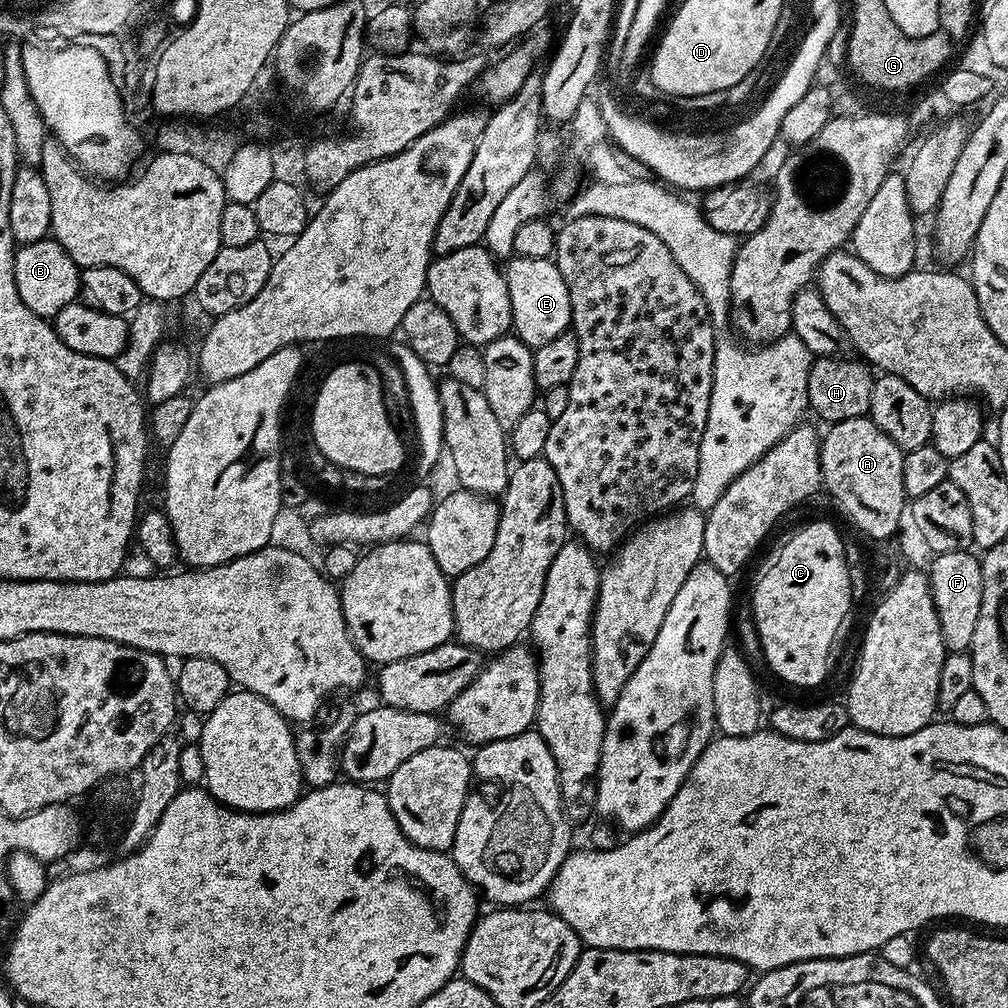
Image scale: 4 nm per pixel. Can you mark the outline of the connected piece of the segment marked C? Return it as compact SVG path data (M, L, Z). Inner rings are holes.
M816 520L813 524L808 524L805 528L800 528L784 544L784 549L776 556L776 561L765 570L760 576L760 581L756 584L756 589L752 592L752 617L751 623L756 629L758 648L764 651L764 660L772 667L772 672L780 680L785 680L788 684L793 684L796 688L816 688L828 676L828 655L832 652L832 643L836 640L836 635L840 632L840 627L844 624L844 619L848 616L848 611L854 607L852 591L850 590L850 574L846 566L846 554L844 553L845 537L840 537L840 532L832 524L827 524L824 520Z

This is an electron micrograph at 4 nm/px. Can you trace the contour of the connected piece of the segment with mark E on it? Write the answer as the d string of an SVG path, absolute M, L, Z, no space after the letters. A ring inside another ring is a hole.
M513 255L507 264L504 281L510 294L512 328L521 342L534 350L538 346L546 346L546 342L558 338L558 334L569 331L572 327L570 290L566 290L566 278L562 278L555 259Z

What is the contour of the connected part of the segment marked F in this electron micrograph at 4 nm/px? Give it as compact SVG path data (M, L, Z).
M971 551L942 552L931 557L932 568L927 569L928 585L932 587L934 606L938 614L938 622L942 630L944 646L948 652L968 652L972 646L974 629L978 627L978 614L982 610L982 570L981 561L972 557Z

